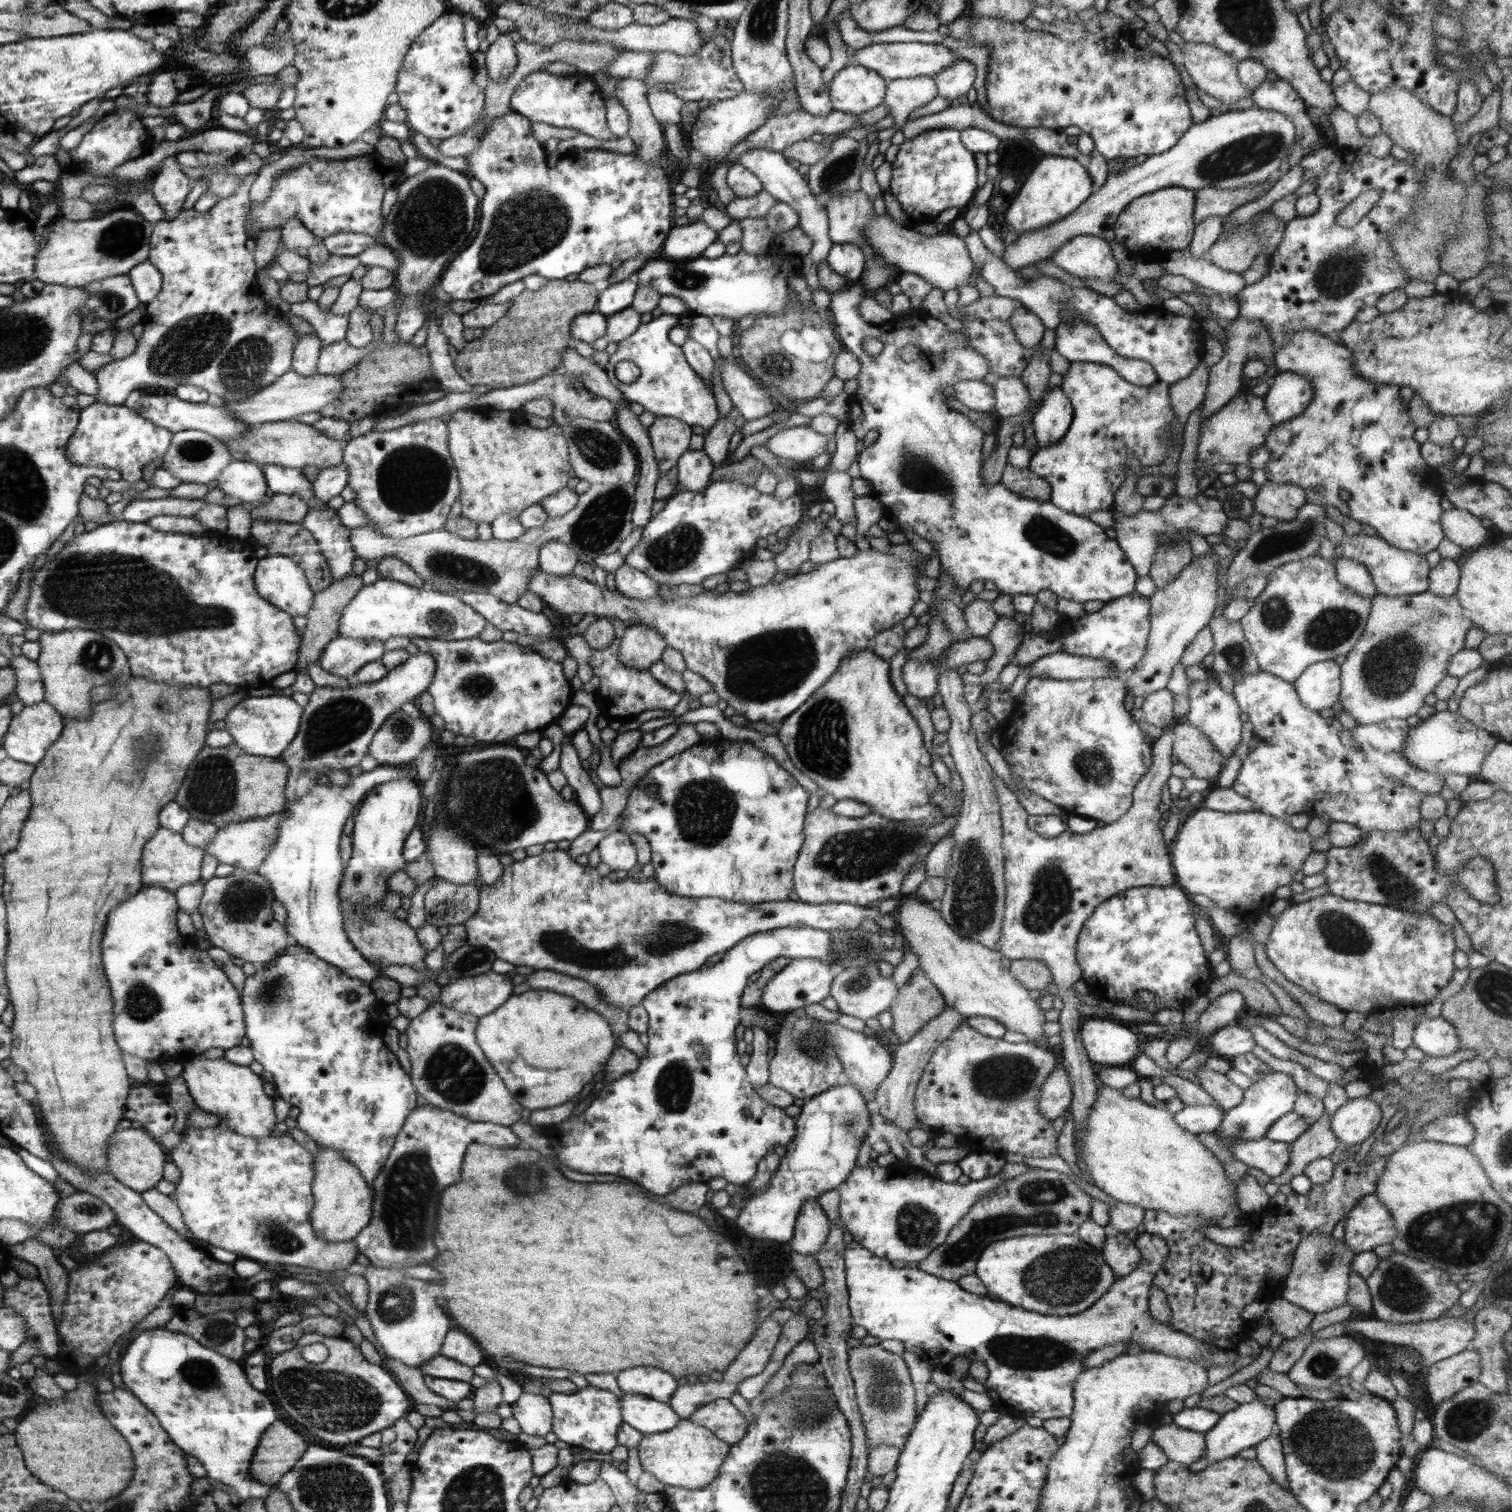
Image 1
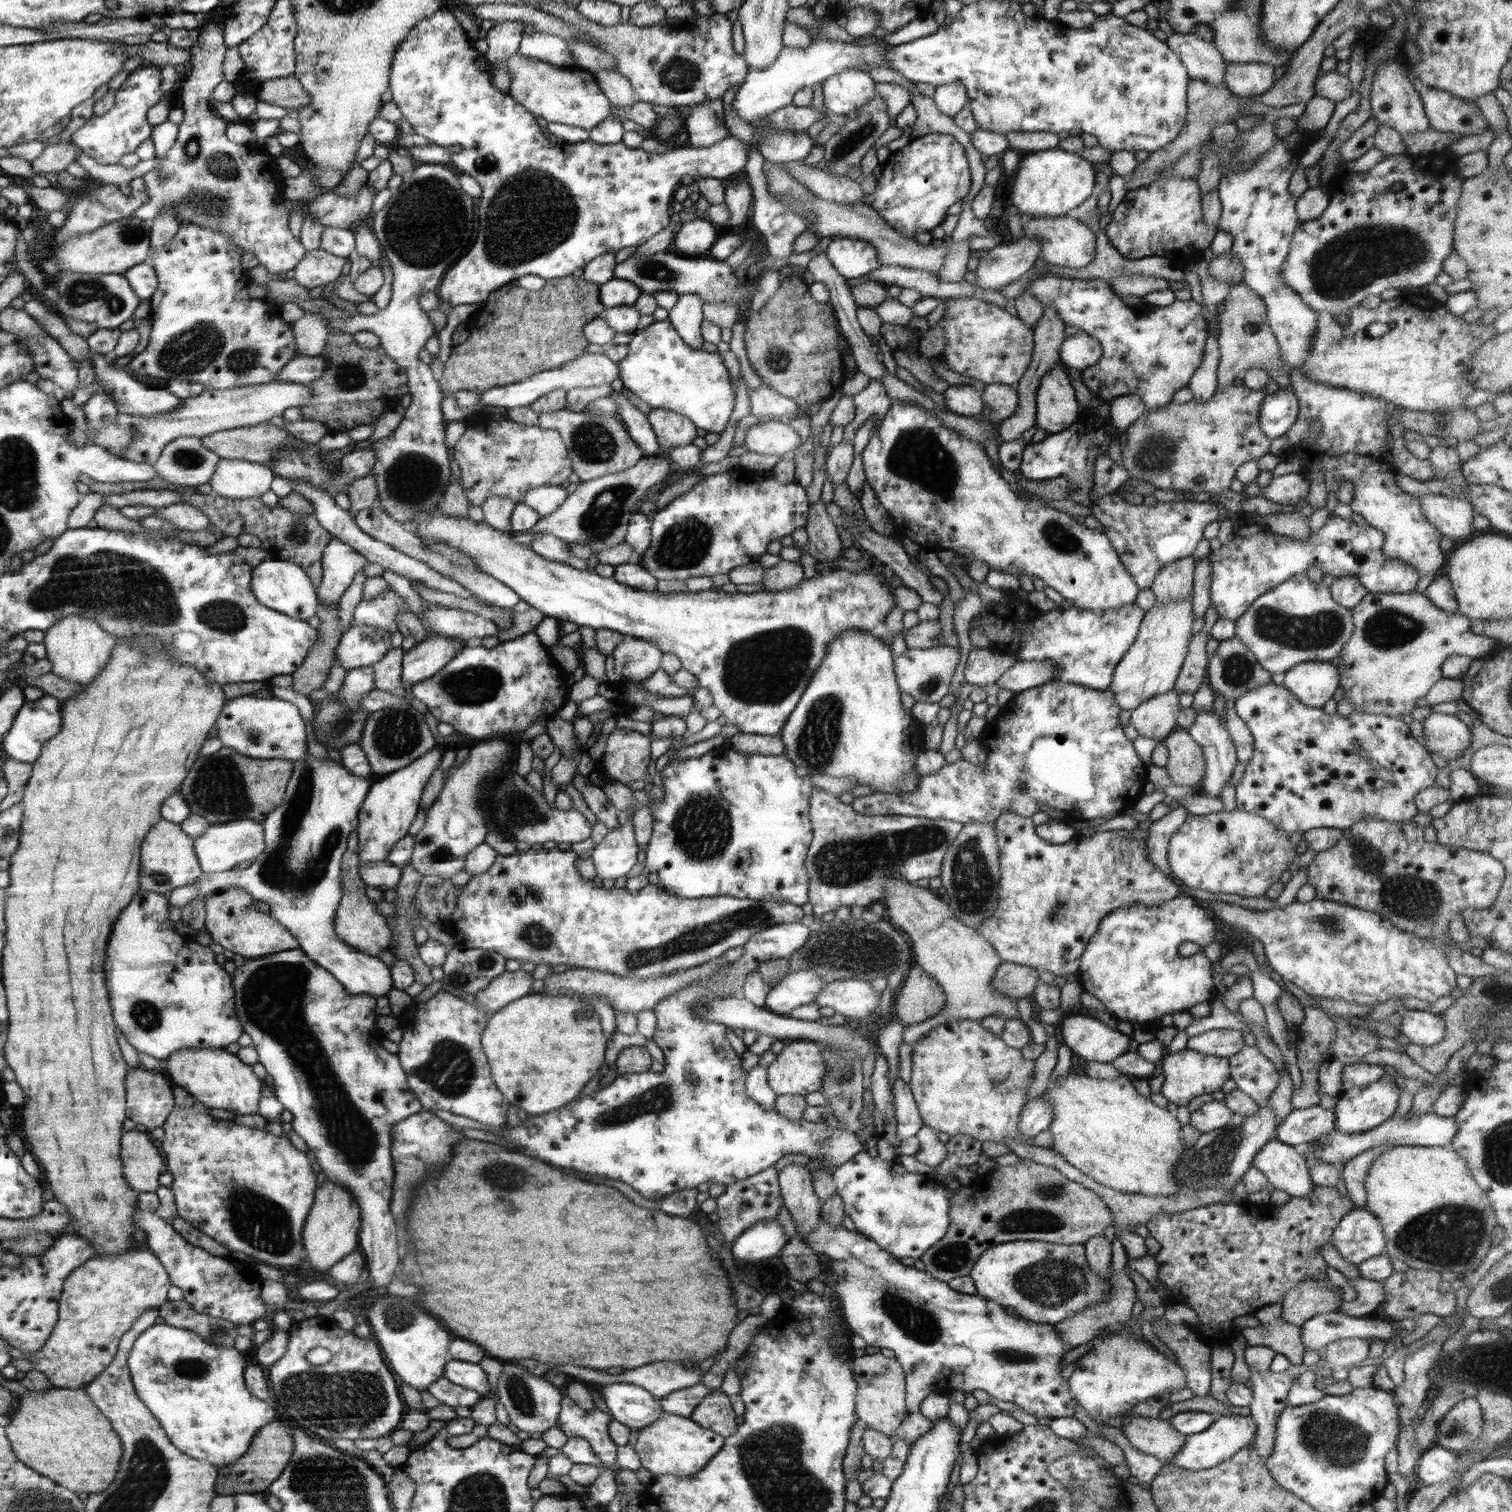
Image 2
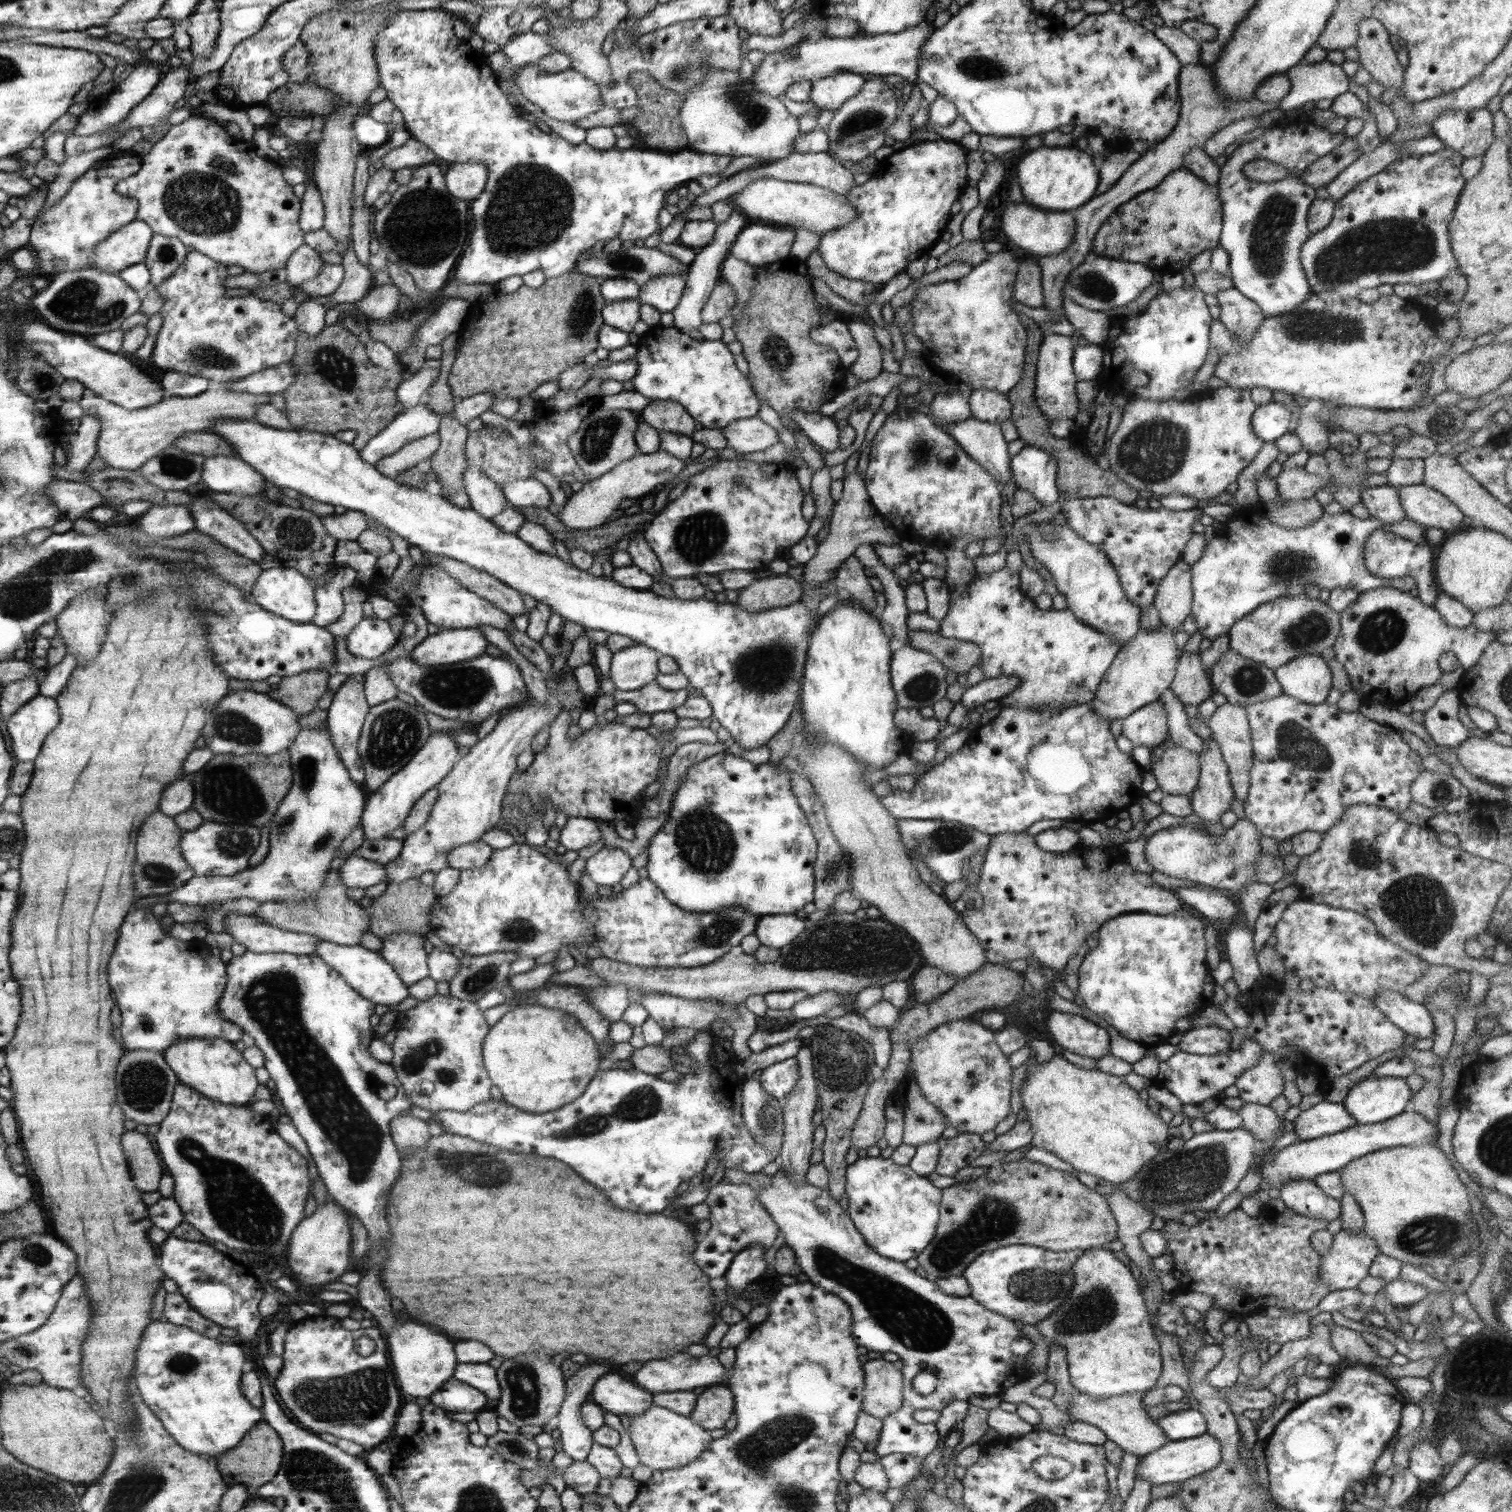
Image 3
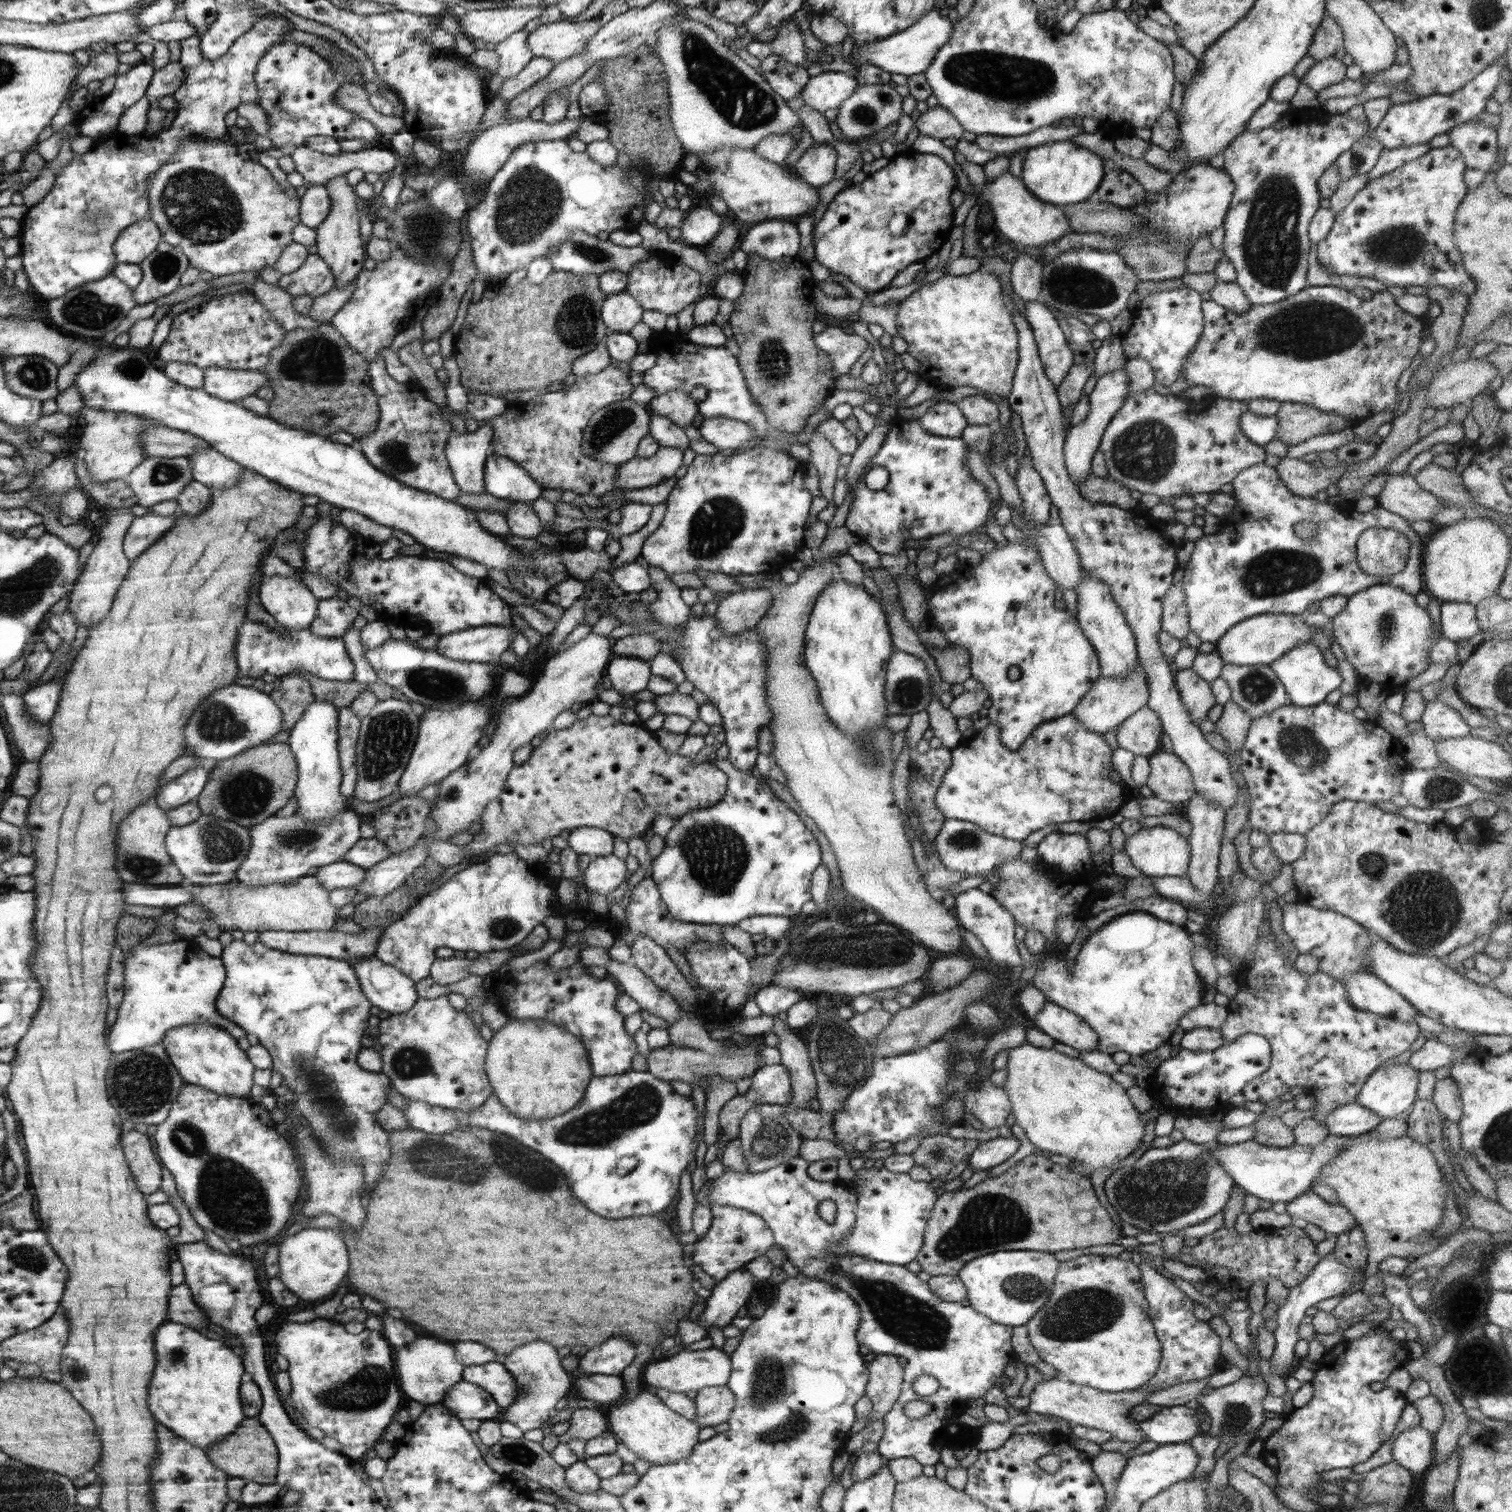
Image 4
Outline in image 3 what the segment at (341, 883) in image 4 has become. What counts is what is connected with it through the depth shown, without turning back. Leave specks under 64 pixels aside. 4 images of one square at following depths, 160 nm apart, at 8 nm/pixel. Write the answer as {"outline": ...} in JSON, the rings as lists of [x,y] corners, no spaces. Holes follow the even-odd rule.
{"outline":[[[352,854],[340,866],[342,882],[350,888],[368,888],[385,882],[385,865]]]}

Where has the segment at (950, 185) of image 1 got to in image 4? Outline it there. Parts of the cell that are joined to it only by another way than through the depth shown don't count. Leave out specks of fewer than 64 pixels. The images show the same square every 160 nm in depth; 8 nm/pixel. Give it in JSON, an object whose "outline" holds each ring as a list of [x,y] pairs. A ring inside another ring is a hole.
{"outline":[[[912,149],[902,152],[902,154],[895,154],[887,166],[884,166],[881,170],[874,172],[874,174],[868,175],[862,183],[856,183],[854,186],[850,186],[850,188],[844,188],[844,190],[841,190],[838,194],[836,194],[836,197],[834,197],[834,200],[830,202],[826,212],[824,213],[823,218],[816,226],[814,226],[812,234],[815,248],[814,259],[818,260],[822,266],[828,268],[832,274],[838,274],[846,277],[852,282],[852,284],[856,284],[856,286],[862,288],[862,290],[868,294],[875,294],[890,288],[892,280],[894,280],[894,278],[896,278],[896,276],[898,276],[904,268],[910,266],[910,264],[914,262],[925,260],[934,253],[938,253],[940,246],[948,240],[950,230],[954,227],[953,219],[955,213],[955,209],[950,203],[950,196],[955,190],[957,190],[957,186],[958,178],[954,173],[954,170],[946,164],[946,160],[944,160],[944,158],[940,158],[940,156],[936,156],[936,154],[920,154]],[[899,214],[905,214],[912,224],[910,224],[910,228],[908,228],[908,230],[906,230],[906,232],[902,235],[894,236],[892,235],[892,232],[890,232],[890,220]]]}

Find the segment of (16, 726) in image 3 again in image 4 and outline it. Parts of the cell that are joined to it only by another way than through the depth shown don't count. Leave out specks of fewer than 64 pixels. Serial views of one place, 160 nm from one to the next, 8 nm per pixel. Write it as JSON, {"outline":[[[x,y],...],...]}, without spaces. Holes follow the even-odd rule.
{"outline":[[[63,679],[50,680],[44,685],[33,687],[23,695],[27,714],[42,724],[49,724],[56,712]]]}

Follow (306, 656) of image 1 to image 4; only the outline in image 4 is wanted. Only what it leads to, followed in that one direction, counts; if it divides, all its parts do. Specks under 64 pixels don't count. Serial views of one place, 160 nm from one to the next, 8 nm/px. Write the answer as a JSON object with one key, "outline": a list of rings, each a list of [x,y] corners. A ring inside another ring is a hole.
{"outline":[[[296,674],[279,678],[275,690],[269,696],[277,702],[283,712],[285,732],[288,732],[296,721],[300,720],[304,711],[316,700],[310,684]]]}

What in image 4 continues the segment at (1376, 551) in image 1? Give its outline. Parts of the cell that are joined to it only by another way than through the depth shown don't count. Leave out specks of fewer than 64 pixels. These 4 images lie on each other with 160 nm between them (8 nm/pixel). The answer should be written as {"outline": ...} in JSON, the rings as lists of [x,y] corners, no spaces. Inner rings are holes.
{"outline":[[[1265,462],[1246,468],[1231,484],[1236,500],[1232,513],[1223,519],[1219,531],[1205,534],[1195,541],[1194,551],[1189,563],[1184,566],[1181,581],[1186,595],[1190,631],[1202,641],[1217,644],[1230,628],[1252,616],[1275,612],[1302,614],[1315,600],[1324,600],[1336,595],[1352,596],[1355,592],[1376,584],[1391,584],[1411,595],[1424,591],[1422,558],[1424,540],[1412,528],[1411,521],[1399,514],[1380,506],[1366,513],[1354,510],[1352,514],[1344,514],[1329,505],[1328,501],[1320,502],[1312,496],[1306,498],[1296,496],[1280,480],[1275,467],[1266,466]],[[1299,522],[1316,524],[1316,536],[1310,540],[1299,537],[1294,530],[1294,525]],[[1372,527],[1393,528],[1408,537],[1411,542],[1409,559],[1402,572],[1381,578],[1366,574],[1360,568],[1356,560],[1356,542],[1364,530]]]}

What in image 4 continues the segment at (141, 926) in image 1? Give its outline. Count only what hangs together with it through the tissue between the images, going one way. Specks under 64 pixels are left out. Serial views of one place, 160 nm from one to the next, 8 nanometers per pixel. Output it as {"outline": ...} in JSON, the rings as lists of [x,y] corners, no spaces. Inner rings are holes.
{"outline":[[[188,938],[164,944],[144,941],[123,955],[125,993],[116,1022],[110,1029],[112,1052],[162,1044],[167,1032],[187,1024],[213,1024],[234,1038],[246,1037],[247,1032],[241,1025],[217,1011],[217,998],[225,986],[225,966],[220,957],[210,956]]]}

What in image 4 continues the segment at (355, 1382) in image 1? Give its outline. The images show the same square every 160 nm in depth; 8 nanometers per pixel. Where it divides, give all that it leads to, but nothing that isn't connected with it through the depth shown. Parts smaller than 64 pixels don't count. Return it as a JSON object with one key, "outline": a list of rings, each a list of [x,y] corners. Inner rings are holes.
{"outline":[[[315,1319],[306,1323],[286,1321],[276,1334],[275,1349],[288,1360],[288,1376],[292,1389],[289,1397],[296,1412],[316,1428],[325,1432],[326,1436],[335,1438],[342,1444],[340,1452],[346,1454],[354,1462],[364,1456],[370,1448],[380,1442],[384,1428],[392,1422],[398,1412],[402,1400],[401,1388],[398,1388],[394,1374],[395,1358],[392,1358],[391,1344],[380,1331],[364,1329],[360,1334],[348,1332],[344,1324],[329,1319]],[[368,1341],[370,1347],[364,1347]]]}

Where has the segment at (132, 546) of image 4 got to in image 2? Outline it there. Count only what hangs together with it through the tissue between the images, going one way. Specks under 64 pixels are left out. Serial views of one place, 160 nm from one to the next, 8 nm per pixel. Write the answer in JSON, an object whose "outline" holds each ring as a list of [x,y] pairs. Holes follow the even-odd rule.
{"outline":[[[186,503],[159,508],[154,515],[170,521],[178,530],[182,531],[206,530],[211,525],[210,519],[203,510]]]}

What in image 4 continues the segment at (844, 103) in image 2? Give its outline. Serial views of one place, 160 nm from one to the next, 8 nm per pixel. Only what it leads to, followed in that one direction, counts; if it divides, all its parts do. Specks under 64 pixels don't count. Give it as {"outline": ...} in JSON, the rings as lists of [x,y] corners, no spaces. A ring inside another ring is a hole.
{"outline":[[[826,71],[812,76],[802,89],[801,97],[806,106],[818,112],[838,108],[859,84],[856,77],[841,71]]]}

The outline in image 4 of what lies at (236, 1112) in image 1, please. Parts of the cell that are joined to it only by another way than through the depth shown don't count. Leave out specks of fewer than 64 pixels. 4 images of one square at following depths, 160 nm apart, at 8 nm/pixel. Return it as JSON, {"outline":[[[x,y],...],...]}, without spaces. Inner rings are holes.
{"outline":[[[187,1024],[167,1032],[162,1045],[186,1083],[210,1089],[220,1096],[246,1098],[251,1091],[255,1064],[238,1046],[236,1038],[222,1028],[213,1024]]]}

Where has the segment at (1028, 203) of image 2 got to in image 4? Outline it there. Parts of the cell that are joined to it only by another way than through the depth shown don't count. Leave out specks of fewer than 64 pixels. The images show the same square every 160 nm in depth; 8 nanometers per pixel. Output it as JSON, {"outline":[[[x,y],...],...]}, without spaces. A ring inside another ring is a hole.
{"outline":[[[1069,141],[1054,142],[1027,150],[1021,180],[1038,200],[1054,205],[1074,205],[1088,201],[1098,190],[1107,169],[1100,156]]]}

